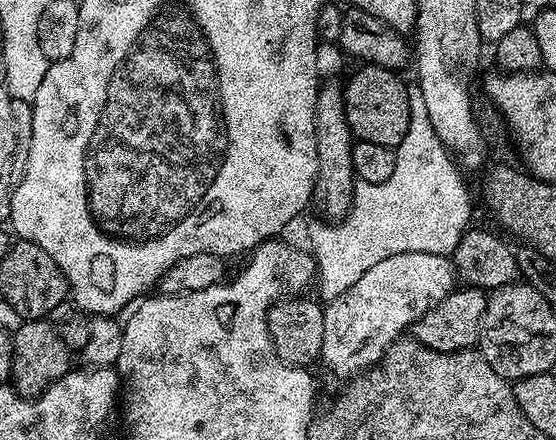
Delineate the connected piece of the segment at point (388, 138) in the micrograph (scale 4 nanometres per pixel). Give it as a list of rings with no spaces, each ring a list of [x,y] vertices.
[[[363,64],[358,68],[360,70],[343,86],[343,107],[352,135],[358,141],[368,142],[369,144],[385,144],[392,148],[399,146],[401,140],[405,140],[405,132],[409,132],[408,83],[403,83],[396,71],[387,70],[383,66]]]

